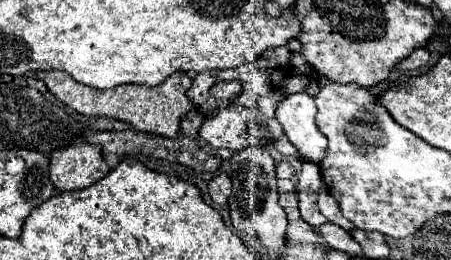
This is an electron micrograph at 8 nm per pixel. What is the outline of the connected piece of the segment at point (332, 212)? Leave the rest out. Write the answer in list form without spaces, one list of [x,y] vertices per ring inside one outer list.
[[[320,189],[320,191],[318,191],[318,209],[322,211],[322,215],[324,215],[330,223],[336,223],[336,225],[340,225],[340,227],[346,229],[346,231],[352,231],[352,229],[354,229],[352,221],[348,221],[348,219],[340,213],[338,203],[336,203],[336,199],[328,193],[328,189]]]

